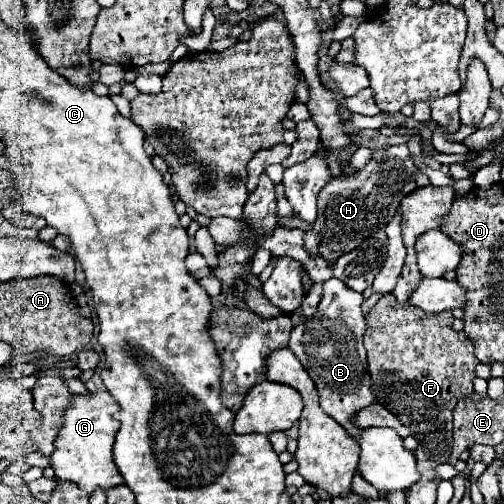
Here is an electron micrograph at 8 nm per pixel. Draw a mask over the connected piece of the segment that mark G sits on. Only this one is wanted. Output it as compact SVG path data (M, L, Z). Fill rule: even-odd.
M89 392L71 396L71 404L61 416L63 424L53 442L55 450L49 456L57 480L75 482L81 490L89 494L95 488L107 490L117 484L123 484L123 478L119 470L115 470L115 462L111 458L111 446L119 430L119 420L115 420L117 412L119 404L109 392Z

